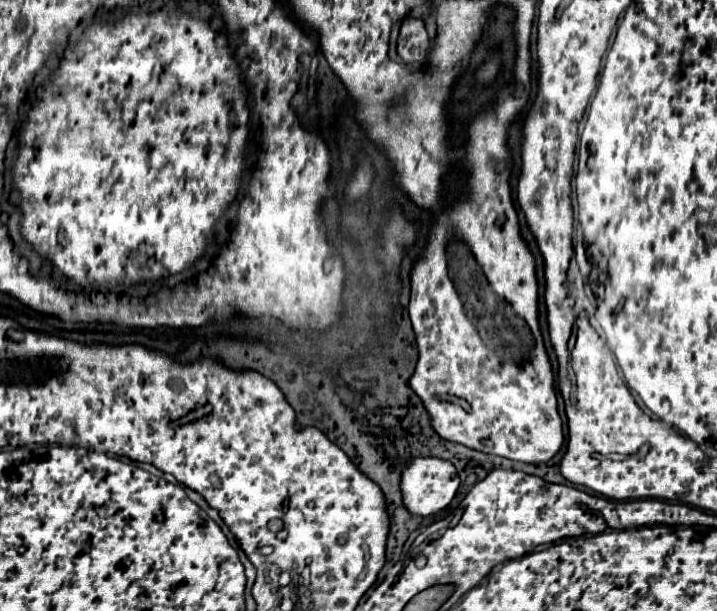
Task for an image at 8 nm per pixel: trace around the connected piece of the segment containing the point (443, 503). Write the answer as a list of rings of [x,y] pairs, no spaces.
[[[415,457],[401,471],[403,505],[411,515],[427,517],[427,515],[439,513],[441,509],[445,509],[453,501],[457,489],[459,489],[459,477],[457,477],[453,463],[439,459],[439,457]]]

